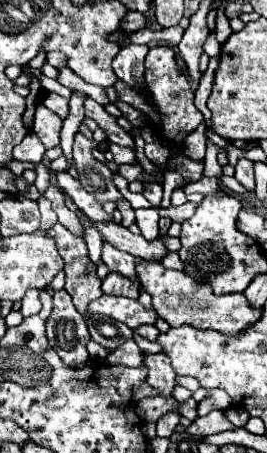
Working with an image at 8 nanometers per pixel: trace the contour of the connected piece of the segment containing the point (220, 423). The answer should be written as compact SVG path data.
M214 410L214 412L206 414L206 416L196 418L196 420L186 428L186 432L188 432L190 436L208 436L208 434L216 434L216 432L230 430L230 428L234 428L234 426L230 424L230 420L228 420L220 410Z

